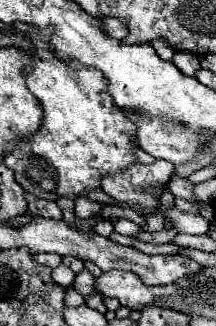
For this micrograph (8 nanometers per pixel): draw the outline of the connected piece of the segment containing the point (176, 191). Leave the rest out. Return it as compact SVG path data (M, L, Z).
M176 176L176 178L172 178L170 180L170 184L168 184L170 188L170 192L174 194L174 196L182 196L182 198L188 198L188 200L194 200L198 206L200 206L200 202L194 198L194 194L192 194L192 182L190 180L186 180L186 178L180 178L180 176Z

